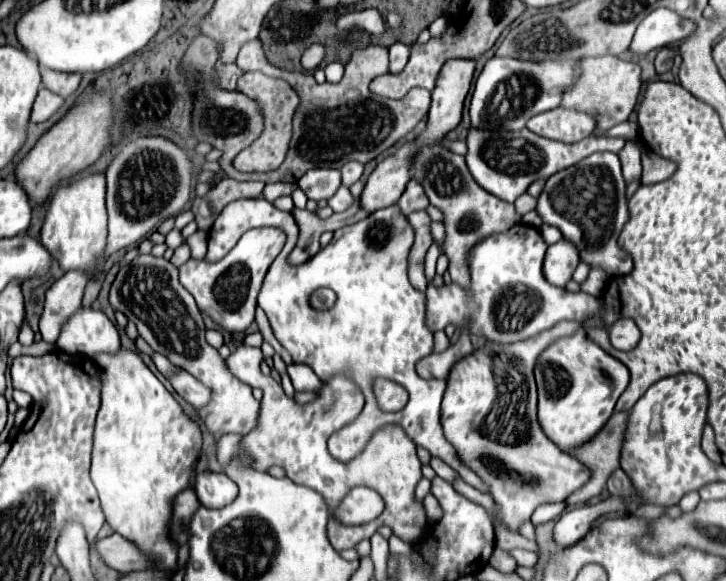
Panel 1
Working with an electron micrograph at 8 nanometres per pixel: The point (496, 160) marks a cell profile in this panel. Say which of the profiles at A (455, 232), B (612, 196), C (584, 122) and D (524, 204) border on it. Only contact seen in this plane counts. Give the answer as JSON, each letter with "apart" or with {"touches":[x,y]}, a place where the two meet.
{"A":{"touches":[483,187]},"B":{"touches":[581,160]},"C":{"touches":[555,139]},"D":{"touches":[518,196]}}

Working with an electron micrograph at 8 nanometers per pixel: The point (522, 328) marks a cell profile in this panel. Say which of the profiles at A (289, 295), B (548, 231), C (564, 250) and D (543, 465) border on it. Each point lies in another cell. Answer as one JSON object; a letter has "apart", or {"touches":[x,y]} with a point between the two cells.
{"A":{"touches":[425,314]},"B":{"touches":[543,237]},"C":{"touches":[545,275]},"D":{"touches":[532,336]}}

